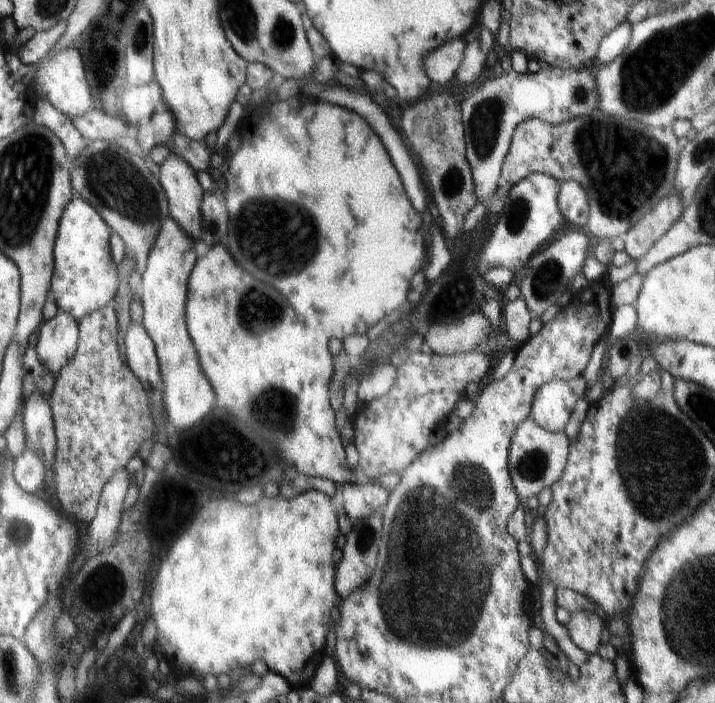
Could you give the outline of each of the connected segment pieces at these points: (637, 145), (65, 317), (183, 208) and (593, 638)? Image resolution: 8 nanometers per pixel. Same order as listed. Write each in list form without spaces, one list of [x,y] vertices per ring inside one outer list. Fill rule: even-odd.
[[[596,109],[594,116],[581,116],[573,118],[568,122],[558,123],[553,125],[547,122],[542,122],[540,119],[528,119],[522,121],[514,129],[514,134],[511,140],[510,148],[503,160],[503,167],[501,177],[515,185],[518,180],[524,179],[529,173],[542,173],[545,175],[557,178],[559,182],[562,181],[576,181],[581,184],[588,195],[588,202],[590,205],[589,217],[584,230],[590,230],[594,236],[598,238],[606,238],[606,241],[611,241],[615,238],[624,238],[627,230],[634,226],[643,216],[646,216],[662,199],[668,198],[674,192],[675,169],[678,164],[680,151],[678,150],[677,136],[670,127],[651,127],[641,122],[631,121],[620,117],[612,116],[605,113],[602,109]]]
[[[58,307],[56,316],[44,320],[41,325],[36,354],[44,370],[48,370],[56,378],[76,353],[79,338],[78,322],[72,314]]]
[[[171,153],[160,166],[160,185],[166,194],[169,214],[195,241],[201,240],[201,202],[203,192],[195,170]]]
[[[594,611],[571,613],[567,622],[569,635],[574,644],[588,655],[598,653],[600,645],[605,641],[606,628],[601,617]]]

